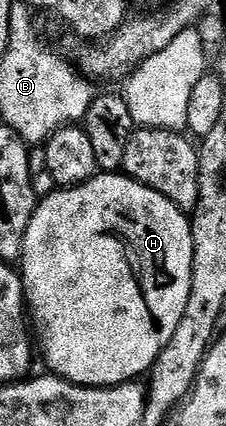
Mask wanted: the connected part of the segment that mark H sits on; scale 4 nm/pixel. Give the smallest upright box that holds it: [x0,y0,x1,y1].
[21,172,193,387]

